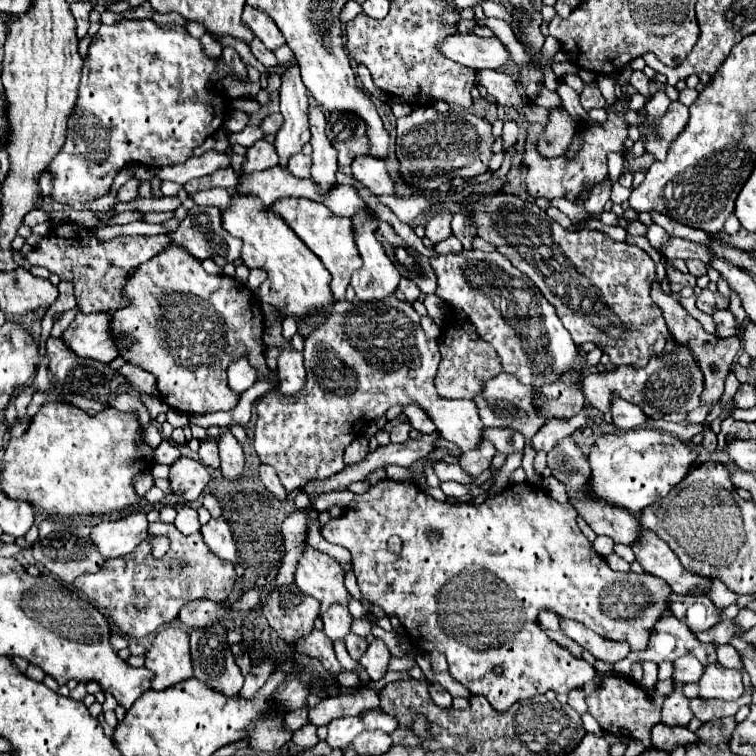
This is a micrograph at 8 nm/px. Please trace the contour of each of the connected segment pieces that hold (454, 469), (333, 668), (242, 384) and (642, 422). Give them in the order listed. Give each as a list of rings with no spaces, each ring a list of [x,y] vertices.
[[[439,461],[439,463],[435,463],[435,473],[437,473],[437,477],[439,477],[441,481],[457,481],[457,483],[461,483],[461,485],[471,485],[471,483],[475,481],[475,477],[467,475],[457,463],[447,465],[447,463]]]
[[[315,629],[309,635],[303,635],[299,641],[291,643],[291,647],[297,647],[297,651],[301,651],[303,655],[319,659],[323,663],[323,667],[331,673],[341,671],[341,665],[335,657],[335,651],[333,651],[333,643],[329,643],[329,639],[325,639],[323,631]]]
[[[239,357],[237,361],[233,361],[227,369],[227,379],[229,379],[229,387],[233,393],[241,395],[243,391],[247,391],[255,381],[257,381],[257,371],[255,367],[249,363],[247,357]]]
[[[615,397],[613,399],[611,415],[613,415],[613,425],[617,429],[621,429],[621,431],[639,429],[639,427],[645,427],[647,425],[647,417],[643,415],[643,411],[637,405],[623,401],[621,397]]]

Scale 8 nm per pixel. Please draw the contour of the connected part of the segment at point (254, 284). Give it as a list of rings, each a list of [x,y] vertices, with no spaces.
[[[251,269],[251,273],[249,273],[249,281],[247,281],[247,287],[249,287],[251,291],[257,291],[257,287],[259,287],[265,279],[267,279],[267,275],[265,275],[263,269]]]

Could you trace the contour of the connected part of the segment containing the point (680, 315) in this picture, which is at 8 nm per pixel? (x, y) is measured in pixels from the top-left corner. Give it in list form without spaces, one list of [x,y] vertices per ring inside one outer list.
[[[653,281],[651,285],[651,295],[653,295],[653,301],[661,307],[663,311],[663,317],[671,329],[671,333],[679,339],[679,343],[685,343],[687,349],[691,351],[691,355],[697,359],[703,375],[705,375],[705,389],[701,393],[701,405],[707,405],[711,401],[719,401],[719,397],[723,395],[723,387],[725,387],[725,379],[727,379],[727,373],[731,369],[731,363],[735,359],[735,355],[739,353],[741,349],[741,339],[739,337],[729,337],[729,339],[717,339],[709,333],[703,331],[701,323],[697,319],[693,319],[681,305],[675,297],[669,297],[663,293],[661,289],[661,283],[659,281]]]

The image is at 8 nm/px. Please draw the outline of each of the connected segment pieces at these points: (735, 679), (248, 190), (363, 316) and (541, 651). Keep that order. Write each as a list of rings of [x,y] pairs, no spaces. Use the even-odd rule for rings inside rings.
[[[713,663],[705,667],[703,677],[699,679],[699,695],[701,699],[723,699],[733,701],[743,695],[745,687],[741,681],[741,671],[727,669],[721,663]]]
[[[271,167],[267,171],[245,173],[241,183],[235,187],[237,193],[255,195],[267,207],[283,197],[305,197],[311,201],[319,199],[319,189],[311,179],[297,179],[285,167]]]
[[[389,295],[389,299],[373,299],[373,303],[365,303],[361,299],[353,299],[353,301],[347,301],[347,299],[339,299],[331,305],[329,309],[329,315],[317,323],[317,327],[307,335],[305,339],[305,349],[303,349],[303,363],[305,363],[305,371],[307,371],[307,383],[305,387],[301,389],[301,393],[297,395],[281,395],[279,389],[273,389],[269,393],[265,393],[263,397],[257,399],[255,407],[257,407],[257,425],[255,425],[255,437],[253,437],[253,445],[255,445],[255,451],[259,455],[259,461],[265,463],[265,465],[271,465],[275,467],[281,483],[285,485],[287,491],[295,491],[299,487],[303,487],[307,481],[311,479],[325,479],[329,475],[335,475],[335,473],[341,471],[345,467],[343,460],[336,461],[338,457],[343,459],[343,453],[347,446],[358,436],[358,432],[362,428],[363,423],[371,423],[375,421],[377,417],[383,417],[385,411],[391,407],[391,405],[419,405],[429,417],[431,421],[437,425],[437,431],[441,433],[441,437],[445,437],[447,441],[459,445],[463,451],[471,451],[475,449],[481,441],[483,441],[483,423],[479,419],[479,413],[477,413],[477,407],[475,407],[475,401],[471,399],[441,399],[435,391],[435,385],[433,385],[433,379],[435,379],[435,373],[437,373],[437,367],[439,367],[439,361],[441,361],[441,353],[439,353],[439,345],[437,341],[431,341],[427,339],[425,331],[421,329],[421,317],[417,315],[417,311],[407,303],[407,301],[401,301],[397,295]]]
[[[383,479],[371,485],[367,493],[355,495],[349,509],[341,517],[331,519],[321,529],[321,535],[329,543],[351,551],[353,571],[363,597],[385,609],[387,615],[397,615],[417,649],[421,639],[425,651],[441,651],[447,657],[453,679],[463,683],[473,695],[485,695],[497,711],[505,711],[519,699],[543,695],[547,689],[569,693],[595,677],[593,665],[573,657],[537,625],[541,609],[551,609],[559,617],[571,617],[597,635],[627,641],[631,651],[639,651],[647,647],[651,627],[669,607],[667,597],[671,589],[663,579],[647,573],[613,571],[581,533],[575,517],[577,511],[571,503],[561,505],[531,483],[507,487],[499,497],[489,497],[483,503],[449,505],[433,499],[413,481]],[[391,535],[403,539],[403,549],[397,555],[387,549]],[[495,667],[501,667],[503,673],[495,673]]]

